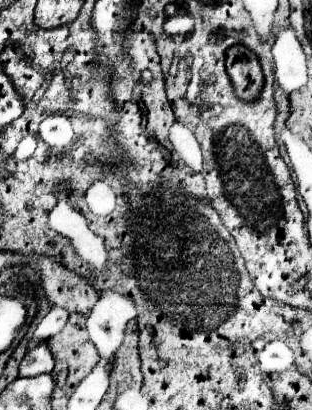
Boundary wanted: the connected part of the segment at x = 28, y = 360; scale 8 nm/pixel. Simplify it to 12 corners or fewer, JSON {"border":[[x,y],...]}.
{"border":[[47,343],[33,347],[19,365],[19,377],[51,373],[55,365]]}

